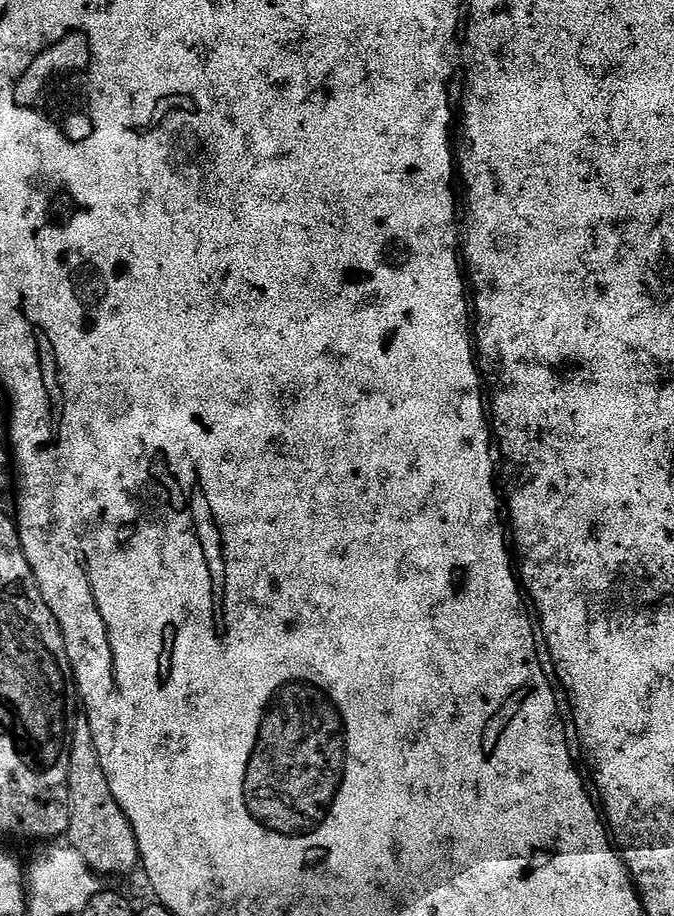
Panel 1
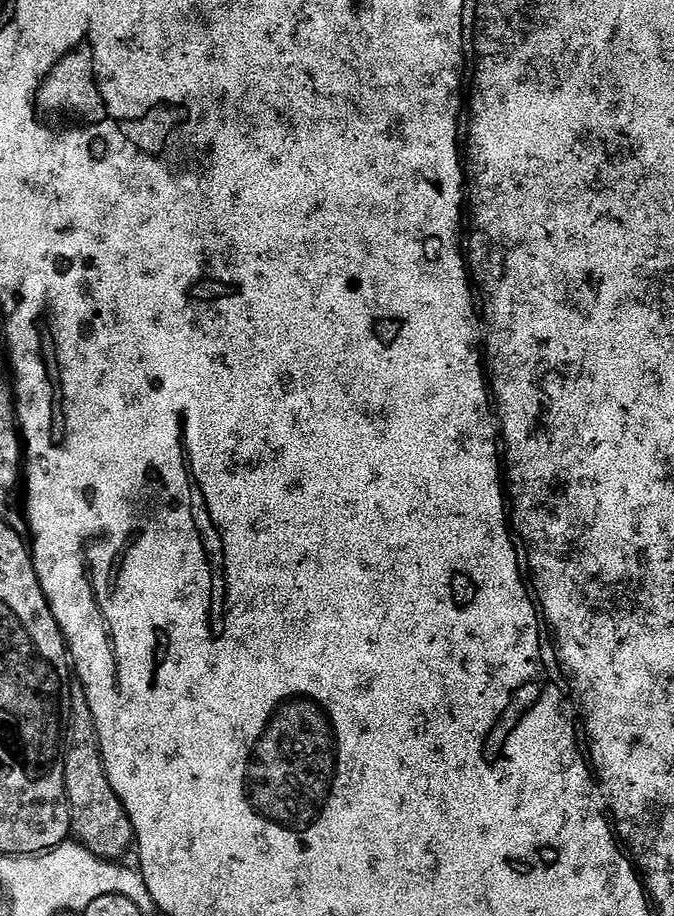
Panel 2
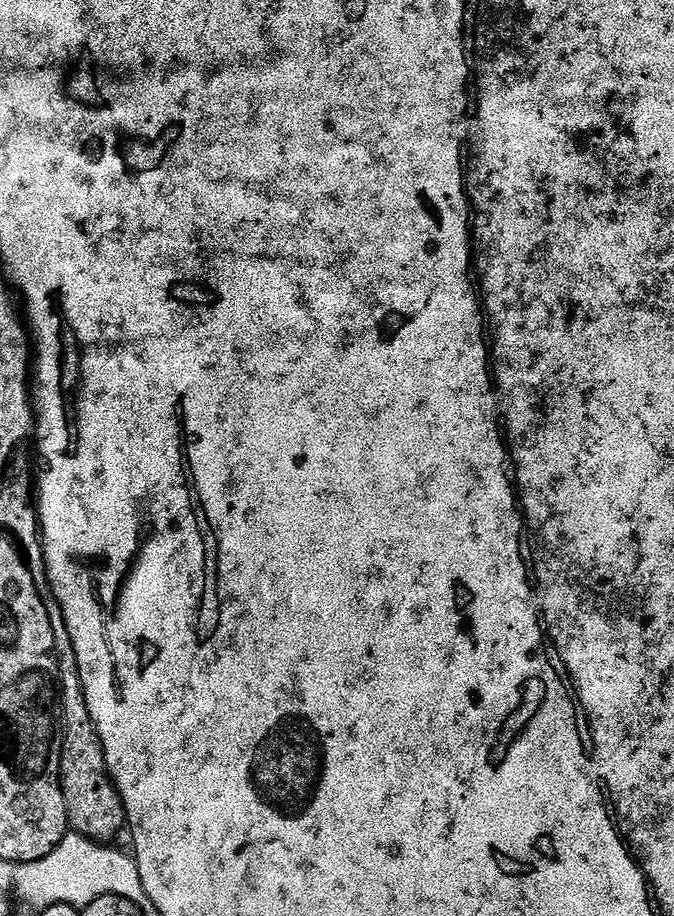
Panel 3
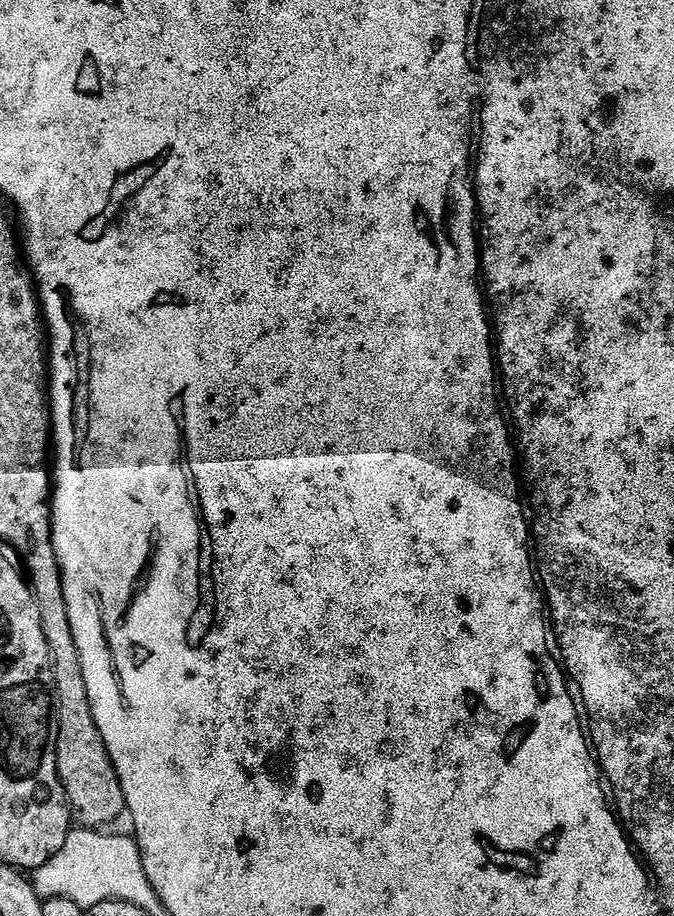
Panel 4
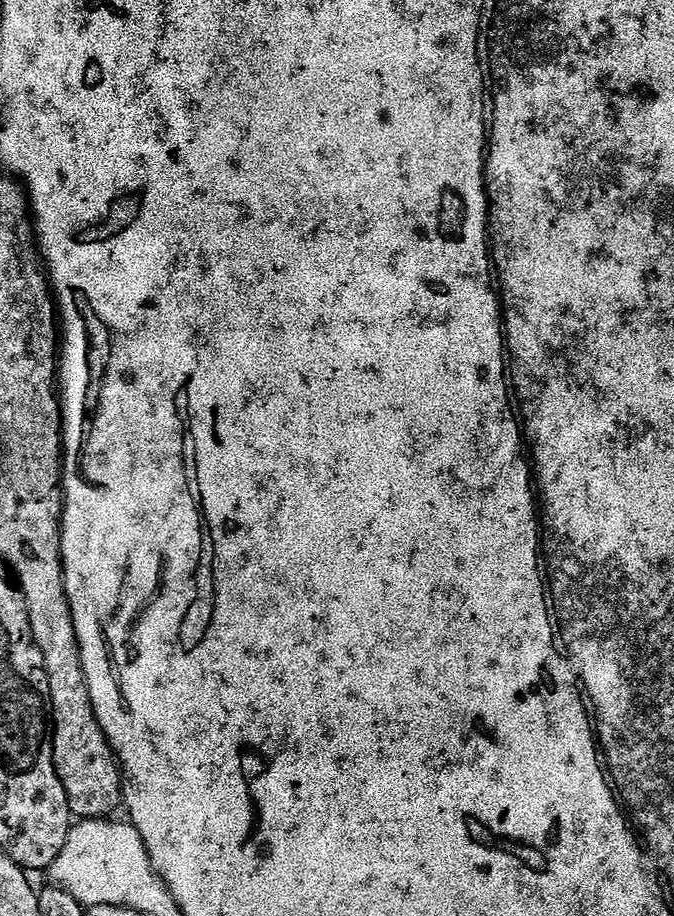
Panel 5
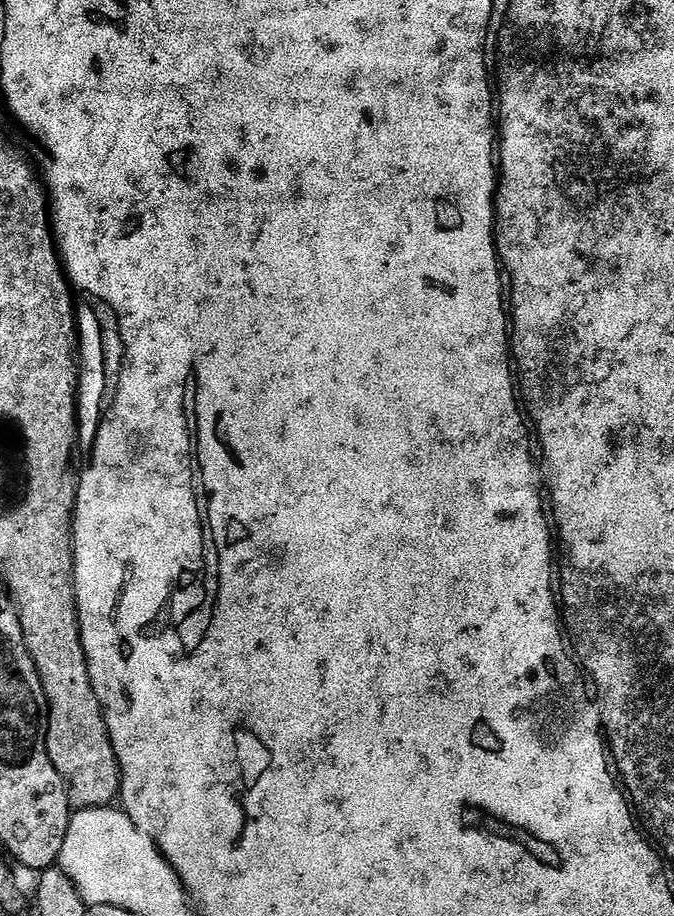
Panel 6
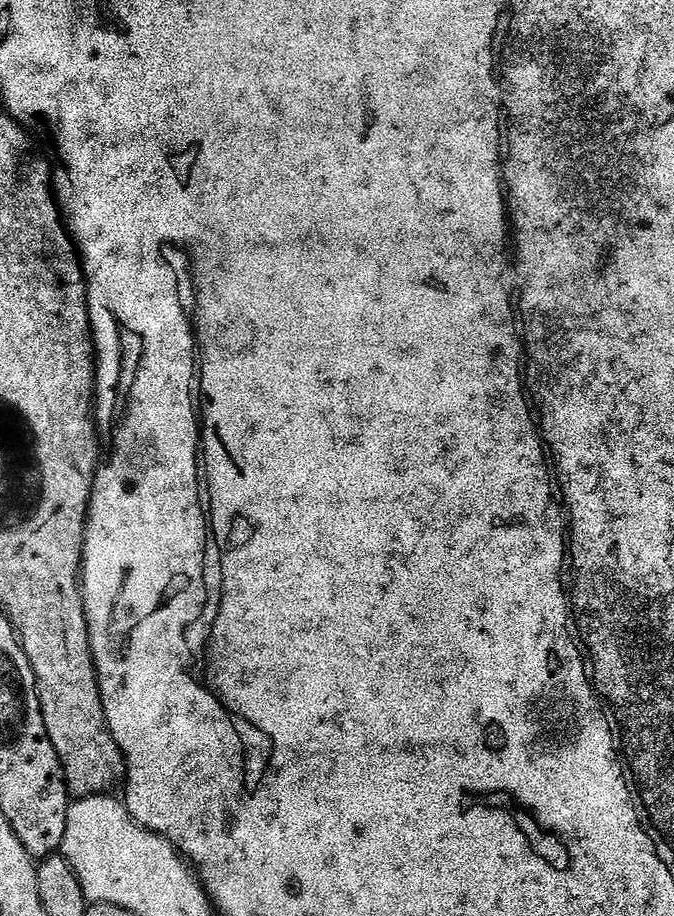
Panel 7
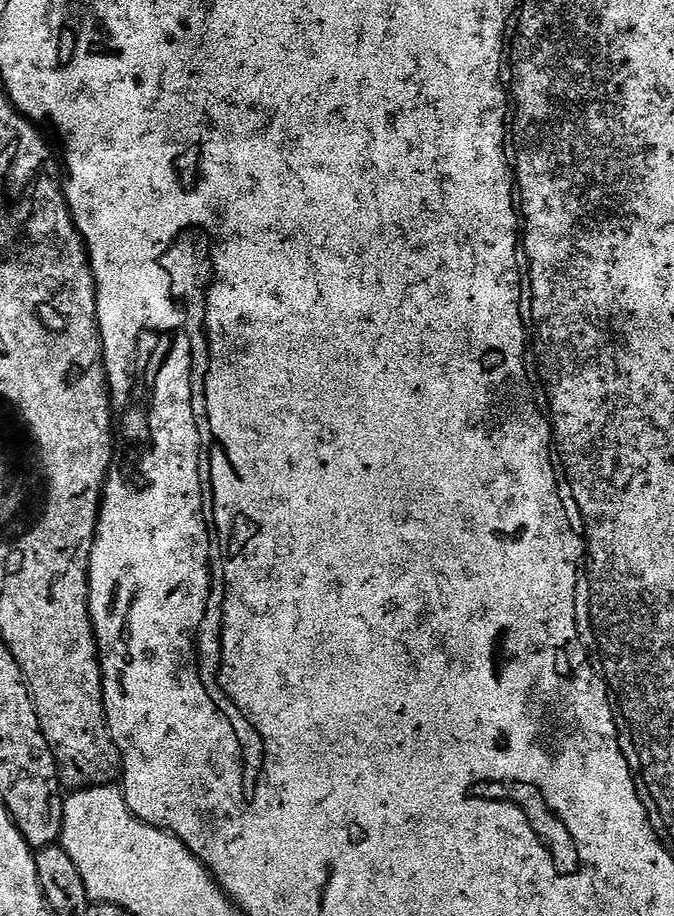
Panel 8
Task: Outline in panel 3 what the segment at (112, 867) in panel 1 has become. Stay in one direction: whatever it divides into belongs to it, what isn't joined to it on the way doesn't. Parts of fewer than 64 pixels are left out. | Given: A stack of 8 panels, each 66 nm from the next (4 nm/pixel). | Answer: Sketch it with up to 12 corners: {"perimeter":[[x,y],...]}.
{"perimeter":[[49,603],[60,657],[68,827],[111,845],[126,828],[86,706],[59,604]]}

